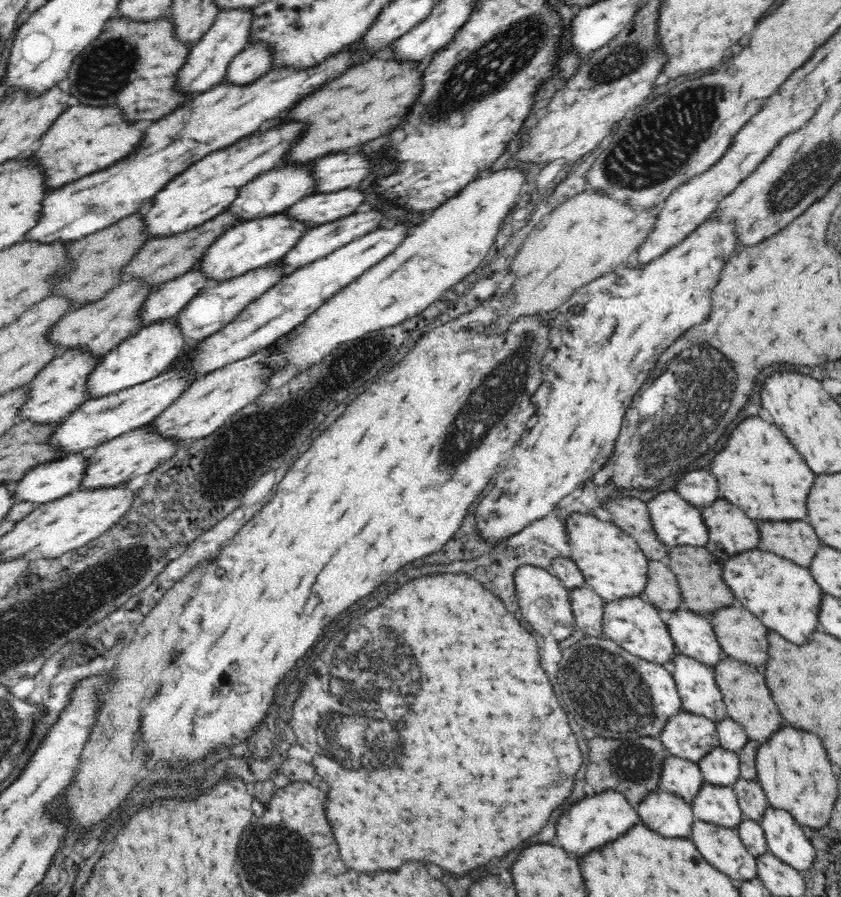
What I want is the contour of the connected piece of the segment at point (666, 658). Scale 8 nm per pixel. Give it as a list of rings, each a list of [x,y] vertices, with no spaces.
[[[642,595],[606,601],[602,612],[603,638],[614,641],[628,653],[656,664],[670,662],[677,655],[670,631],[660,618],[658,609],[645,600]]]

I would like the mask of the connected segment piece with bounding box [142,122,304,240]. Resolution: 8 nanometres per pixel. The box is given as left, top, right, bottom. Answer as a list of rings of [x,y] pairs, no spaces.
[[[284,124],[280,128],[252,134],[236,142],[234,146],[220,152],[212,152],[206,158],[192,164],[186,172],[182,172],[166,188],[162,188],[146,206],[142,213],[144,231],[148,235],[146,240],[192,230],[224,213],[227,206],[236,200],[241,186],[254,180],[260,172],[266,173],[266,170],[280,166],[278,162],[294,146],[294,142],[298,140],[296,136],[300,136],[302,130],[304,124]]]

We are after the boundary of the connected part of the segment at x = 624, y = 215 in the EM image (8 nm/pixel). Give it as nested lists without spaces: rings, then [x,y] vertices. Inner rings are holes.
[[[583,190],[566,199],[563,203],[556,203],[556,208],[539,220],[521,244],[516,257],[512,258],[510,268],[516,274],[516,279],[511,286],[511,291],[514,292],[516,300],[508,310],[501,313],[498,324],[505,328],[522,316],[556,310],[578,288],[631,262],[638,249],[652,232],[657,221],[659,208],[660,205],[650,208],[630,208],[628,204],[612,200],[610,196],[606,196],[602,192],[594,192],[594,190],[588,190],[588,192]]]

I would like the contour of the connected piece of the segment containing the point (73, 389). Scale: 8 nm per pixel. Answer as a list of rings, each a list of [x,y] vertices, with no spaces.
[[[82,349],[64,350],[48,362],[28,384],[28,400],[18,410],[18,420],[28,420],[34,425],[46,425],[60,422],[83,402],[86,402],[86,380],[94,370],[100,358],[88,355]]]

